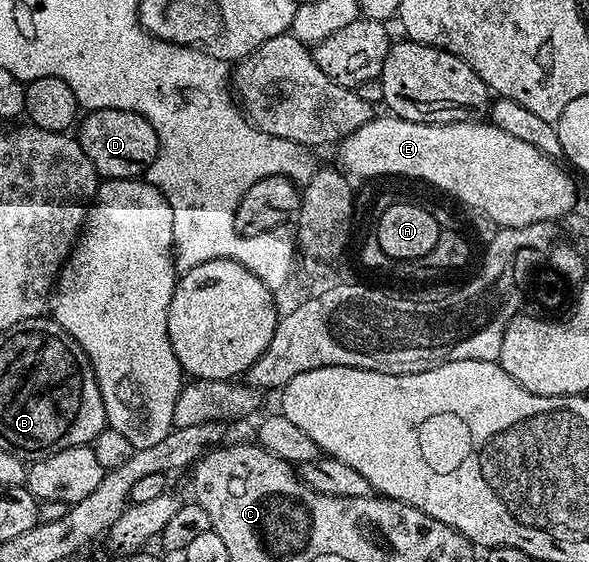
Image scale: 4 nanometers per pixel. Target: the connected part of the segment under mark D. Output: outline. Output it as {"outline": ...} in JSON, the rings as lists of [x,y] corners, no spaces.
{"outline":[[[90,110],[79,119],[78,141],[101,179],[140,178],[158,156],[158,136],[142,116],[129,110]]]}

